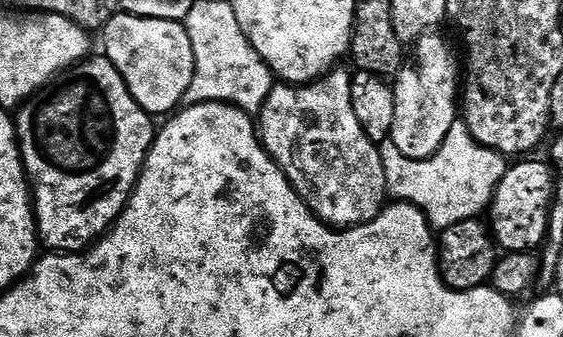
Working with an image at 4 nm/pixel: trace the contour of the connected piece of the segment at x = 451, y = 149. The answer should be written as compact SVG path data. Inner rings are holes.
M460 119L450 127L450 135L446 135L436 154L421 161L406 159L391 139L379 142L379 146L389 194L396 201L405 201L421 209L436 231L454 227L454 223L479 218L480 212L491 206L498 183L502 183L510 167L503 153L496 153L478 143Z

